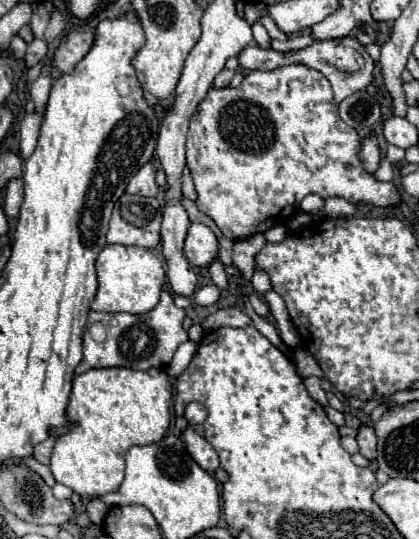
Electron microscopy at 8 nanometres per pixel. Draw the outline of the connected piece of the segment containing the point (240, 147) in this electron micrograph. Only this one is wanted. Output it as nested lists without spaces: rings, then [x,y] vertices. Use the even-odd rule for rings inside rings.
[[[290,64],[272,72],[254,70],[238,88],[210,88],[190,118],[186,164],[194,178],[196,206],[216,222],[228,240],[236,242],[244,236],[284,224],[286,218],[300,212],[300,202],[306,194],[318,194],[322,198],[340,196],[350,202],[374,206],[398,204],[400,196],[396,186],[392,182],[378,182],[364,172],[358,150],[360,136],[338,116],[338,104],[334,102],[330,82],[312,68]]]

